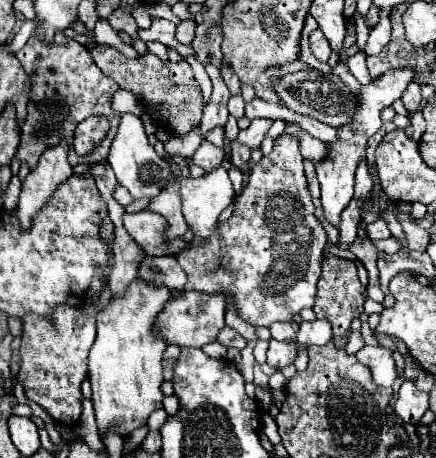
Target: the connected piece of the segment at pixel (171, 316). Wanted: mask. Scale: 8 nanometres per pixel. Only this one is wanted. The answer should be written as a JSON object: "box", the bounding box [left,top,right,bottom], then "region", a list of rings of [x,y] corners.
{"box":[155,290,227,348],"region":[[[185,290],[181,296],[171,298],[157,316],[155,330],[165,338],[167,344],[177,344],[181,348],[203,348],[213,342],[219,330],[225,326],[227,300],[223,294],[205,294],[195,290]]]}

